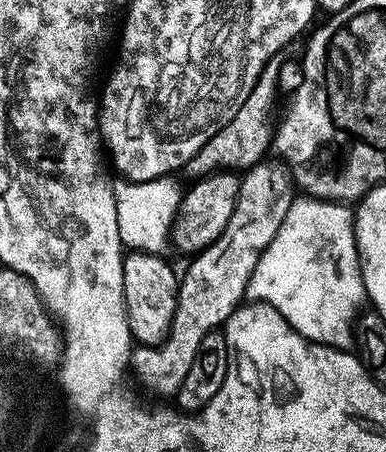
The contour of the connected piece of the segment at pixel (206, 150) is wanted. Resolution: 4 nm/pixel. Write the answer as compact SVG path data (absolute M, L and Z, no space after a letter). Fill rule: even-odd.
M276 56L266 63L259 79L255 79L255 87L251 87L251 95L247 95L243 107L239 107L233 118L228 123L223 123L223 127L215 131L215 135L211 135L211 139L207 139L203 147L199 147L187 166L190 178L206 177L218 169L244 171L266 160L268 153L265 152L270 152L275 132L273 108L277 105L277 84L281 81L281 60L280 56Z

